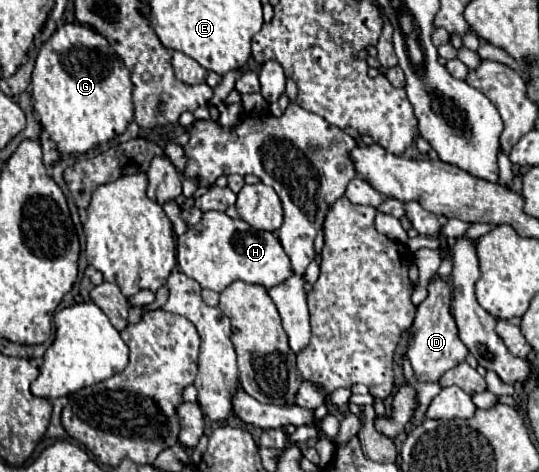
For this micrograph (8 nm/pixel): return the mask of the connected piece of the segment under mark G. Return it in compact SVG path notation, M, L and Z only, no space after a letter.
M79 22L63 24L43 42L31 74L31 88L39 122L63 154L83 154L123 134L133 120L129 70L111 50L107 38Z

